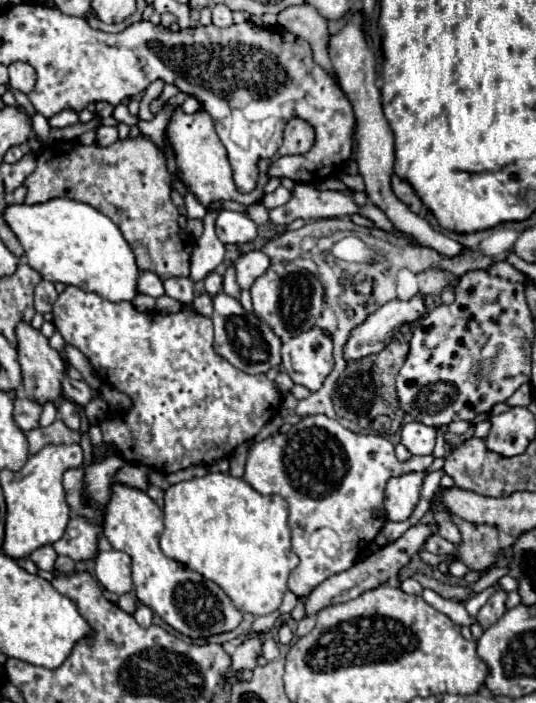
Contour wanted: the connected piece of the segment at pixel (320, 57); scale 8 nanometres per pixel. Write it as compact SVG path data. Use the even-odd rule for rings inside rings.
M309 4L305 6L295 6L295 8L287 8L279 14L277 26L295 32L297 36L303 36L303 40L307 40L313 48L313 58L319 66L323 66L327 72L333 74L333 66L329 60L329 26L327 20Z

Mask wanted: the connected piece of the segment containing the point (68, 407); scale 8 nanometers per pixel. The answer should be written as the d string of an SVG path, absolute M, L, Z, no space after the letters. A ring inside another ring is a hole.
M59 402L59 404L57 404L57 410L59 410L61 420L63 420L63 424L65 424L67 428L79 430L81 416L79 416L79 412L77 412L77 408L75 408L73 402Z

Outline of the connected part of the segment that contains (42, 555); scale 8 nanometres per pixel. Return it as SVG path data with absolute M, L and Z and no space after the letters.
M41 546L41 548L33 550L33 552L29 554L29 558L37 564L39 570L53 570L53 564L55 564L57 554L55 554L53 546Z

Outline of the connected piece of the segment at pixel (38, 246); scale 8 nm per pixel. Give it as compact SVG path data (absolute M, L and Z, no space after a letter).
M53 198L43 204L27 206L27 204L9 204L5 208L5 220L11 230L17 234L21 246L25 248L25 258L31 268L39 270L39 274L49 282L63 282L77 286L85 292L95 292L111 302L131 302L139 296L137 282L139 282L139 266L133 254L133 248L123 238L119 226L109 220L105 214L95 210L89 204L71 200L71 198Z

